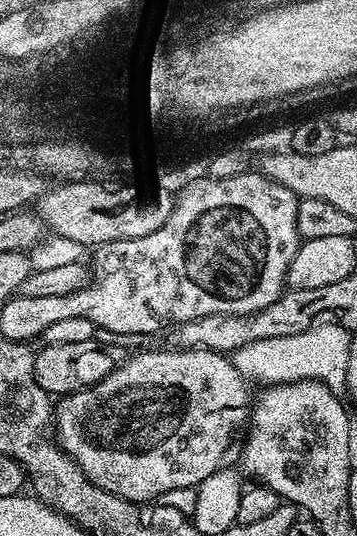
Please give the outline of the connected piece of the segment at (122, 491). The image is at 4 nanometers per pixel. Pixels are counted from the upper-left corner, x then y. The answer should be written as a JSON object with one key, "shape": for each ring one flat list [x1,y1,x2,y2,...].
{"shape":[[165,348,166,350,150,350,135,353,127,357,126,361,115,365,115,368,106,378,100,380,94,386,85,390,78,390,67,394,57,403,53,421,56,423,56,441,62,450,70,455,70,459,84,472,84,476,92,484,104,488,108,493,118,498,124,498,128,502,143,504,149,498,161,499,168,492,188,488,197,488,201,482,208,480,216,471,223,469,222,457,234,438,238,429,247,425,252,409,252,393,248,387,247,379,243,378,233,361,225,354,214,354,211,350,180,350,177,348]]}

